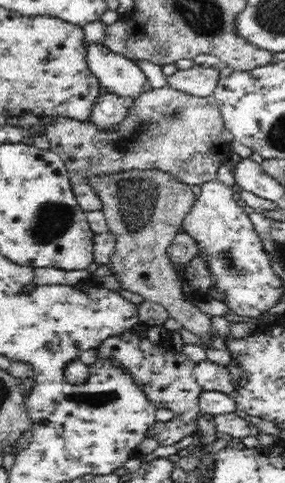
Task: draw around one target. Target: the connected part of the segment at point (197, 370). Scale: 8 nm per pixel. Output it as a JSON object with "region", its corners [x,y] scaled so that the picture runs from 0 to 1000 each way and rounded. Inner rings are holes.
{"region":[[[719,743],[674,762],[674,778],[709,799],[716,810],[814,814],[828,801],[811,793],[818,776],[796,760]]]}

